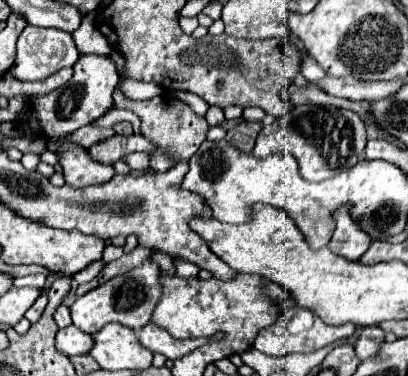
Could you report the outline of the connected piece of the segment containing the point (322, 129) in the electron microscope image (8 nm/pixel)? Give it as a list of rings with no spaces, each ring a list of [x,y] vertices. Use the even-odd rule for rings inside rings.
[[[297,106],[273,124],[263,126],[257,136],[253,154],[265,158],[273,152],[291,152],[299,162],[299,172],[309,182],[327,180],[343,170],[353,168],[361,158],[367,142],[365,122],[351,110],[335,106]]]

